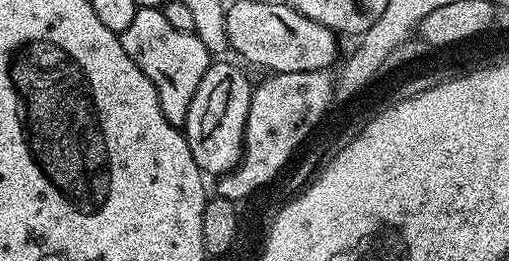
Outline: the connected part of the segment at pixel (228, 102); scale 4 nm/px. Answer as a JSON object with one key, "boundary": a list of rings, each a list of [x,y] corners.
{"boundary":[[[224,61],[211,62],[204,77],[200,77],[196,97],[192,97],[192,105],[188,105],[184,128],[188,149],[192,149],[192,157],[198,168],[207,176],[217,177],[233,172],[241,164],[252,90],[252,83],[246,80],[240,68],[220,62]]]}

